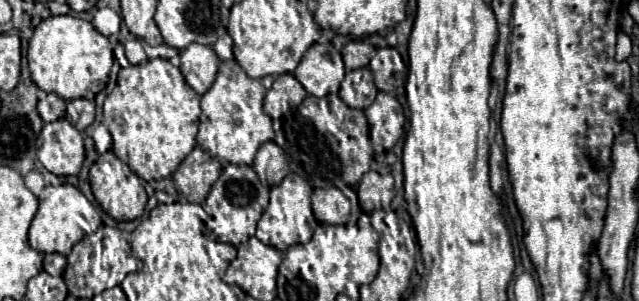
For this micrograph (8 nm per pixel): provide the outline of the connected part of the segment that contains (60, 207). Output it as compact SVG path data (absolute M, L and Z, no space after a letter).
M70 184L46 186L46 188L40 192L40 196L38 196L40 208L38 208L38 212L36 212L36 216L34 216L32 224L30 224L30 246L32 246L34 250L38 250L38 252L42 252L42 254L58 252L58 254L68 256L70 250L72 250L72 246L82 240L84 232L82 232L80 226L76 224L76 216L74 216L74 212L72 212L70 206L68 206L68 200L70 200L70 198L84 198L84 194L82 194L78 188L70 186Z

